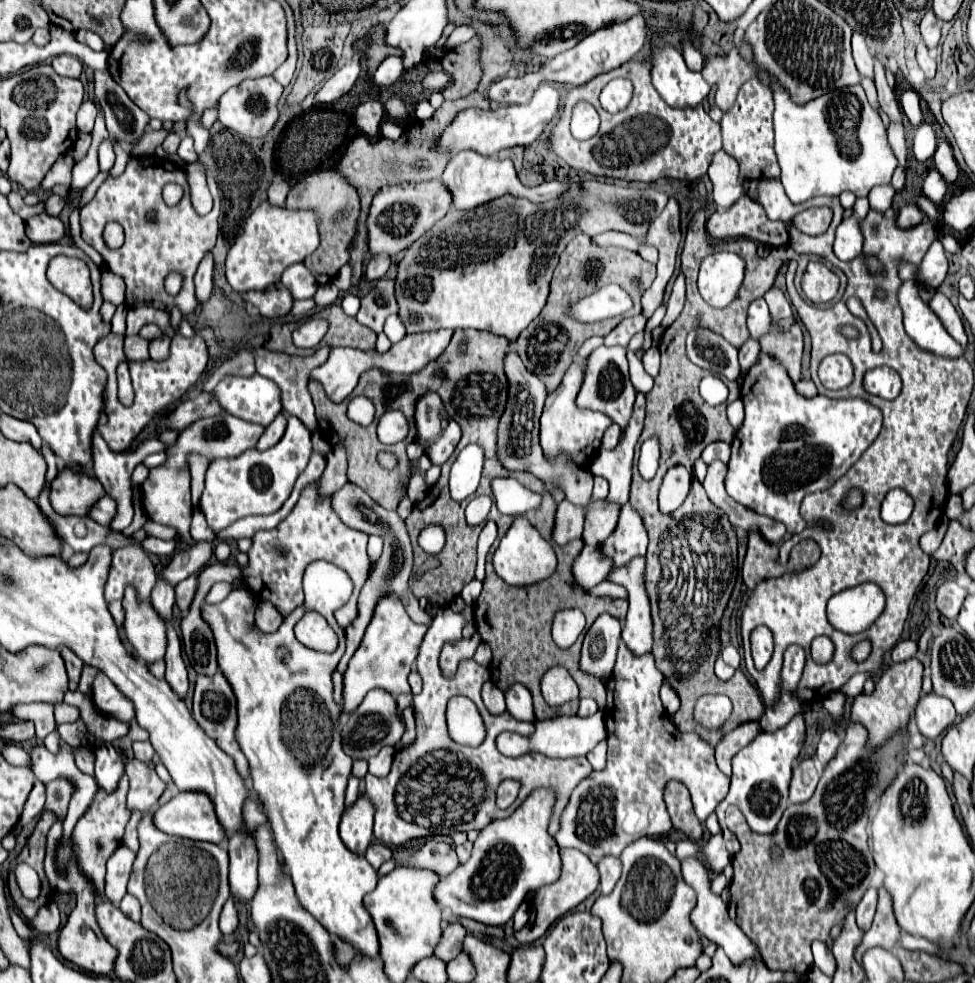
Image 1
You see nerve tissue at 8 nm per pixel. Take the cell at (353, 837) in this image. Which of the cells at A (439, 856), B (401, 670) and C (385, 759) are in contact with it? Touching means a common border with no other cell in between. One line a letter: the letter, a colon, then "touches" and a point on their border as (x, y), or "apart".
A: apart
B: apart
C: apart

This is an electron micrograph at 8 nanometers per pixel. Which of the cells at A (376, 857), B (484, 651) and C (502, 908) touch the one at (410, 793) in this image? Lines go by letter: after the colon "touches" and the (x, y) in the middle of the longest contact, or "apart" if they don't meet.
A: touches (382, 843)
B: touches (478, 664)
C: touches (553, 806)

